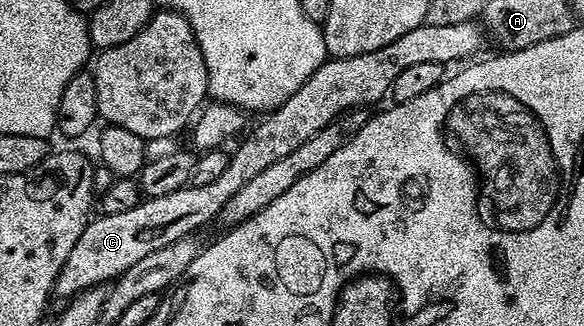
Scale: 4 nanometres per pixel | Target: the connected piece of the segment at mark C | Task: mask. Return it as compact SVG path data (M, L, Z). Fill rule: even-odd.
M476 21L463 24L425 22L375 52L367 52L363 56L329 58L315 72L311 72L308 80L284 104L268 111L262 117L265 119L236 143L237 151L234 149L230 153L227 168L217 179L211 180L211 184L190 184L175 192L167 192L167 196L145 198L127 212L115 216L101 214L90 220L83 228L83 236L75 240L75 248L71 248L63 263L53 285L54 295L58 299L70 300L85 289L112 283L123 272L127 272L131 264L139 264L143 256L158 248L167 248L167 244L175 244L175 240L185 234L196 235L200 226L207 225L212 218L220 215L227 200L231 200L231 196L235 196L243 184L255 180L255 176L259 176L259 172L265 171L270 164L295 152L295 148L311 140L315 132L323 132L323 128L327 128L327 124L334 122L340 114L346 110L360 110L375 105L384 94L386 97L392 91L396 78L414 64L450 64L472 59L476 55L473 53L481 46L481 34L483 36L482 27Z

